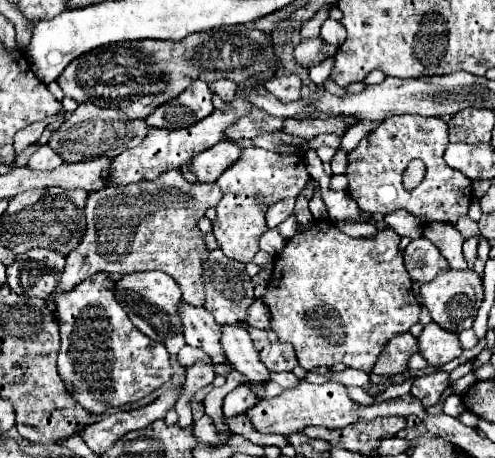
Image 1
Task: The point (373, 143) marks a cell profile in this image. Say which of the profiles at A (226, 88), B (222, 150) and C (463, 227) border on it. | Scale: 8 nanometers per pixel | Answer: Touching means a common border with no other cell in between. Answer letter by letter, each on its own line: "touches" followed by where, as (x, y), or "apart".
A: apart
B: apart
C: touches (458, 218)

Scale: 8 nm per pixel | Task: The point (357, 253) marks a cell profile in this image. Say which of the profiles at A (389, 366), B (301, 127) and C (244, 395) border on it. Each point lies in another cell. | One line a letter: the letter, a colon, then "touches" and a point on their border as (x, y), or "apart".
A: touches (385, 345)
B: apart
C: apart

